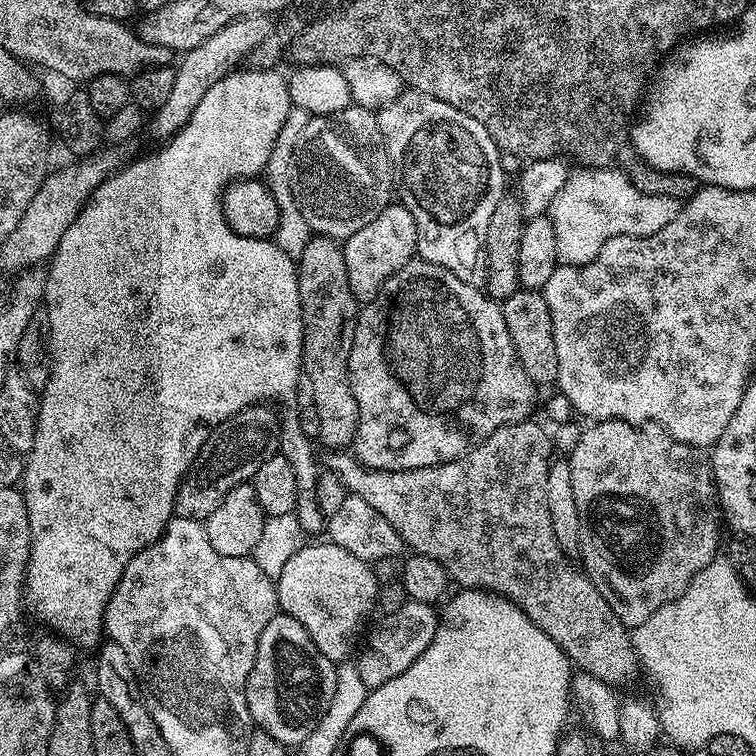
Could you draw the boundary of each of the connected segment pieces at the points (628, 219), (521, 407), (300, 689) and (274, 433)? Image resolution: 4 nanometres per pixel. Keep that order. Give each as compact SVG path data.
M588 168L584 172L573 171L567 182L562 186L554 198L550 215L554 226L554 238L558 238L558 254L565 264L585 264L590 262L602 250L610 238L619 236L649 236L662 226L674 222L678 218L682 204L674 198L662 198L654 194L642 194L626 174L622 174L617 168Z
M414 258L409 264L402 266L402 270L395 272L380 287L380 293L374 299L367 301L356 313L354 342L350 346L350 390L354 390L354 398L358 402L358 430L354 441L356 459L374 470L405 472L415 468L445 464L448 460L468 452L476 444L481 444L486 437L494 434L494 430L529 419L533 415L532 407L536 404L538 385L529 378L526 370L522 370L522 362L518 362L514 342L510 342L510 330L506 330L503 307L481 289L462 282L462 278L458 278L450 270L434 266L434 262Z
M283 614L270 618L266 630L262 630L262 638L258 638L258 654L246 686L253 725L286 746L303 745L310 730L326 714L326 706L334 698L335 685L336 664L314 646L314 638L306 634L306 626L298 618Z
M267 403L251 404L238 414L226 418L202 442L194 462L188 467L184 481L176 490L175 515L207 520L210 514L234 490L234 486L247 484L258 474L258 466L266 458L277 455L280 444L280 424Z

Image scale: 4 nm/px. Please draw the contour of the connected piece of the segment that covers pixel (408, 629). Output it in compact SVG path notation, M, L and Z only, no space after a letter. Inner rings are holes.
M409 599L400 609L394 610L394 614L381 615L380 621L367 629L354 656L358 675L362 677L362 686L370 690L386 686L390 678L398 678L398 674L410 670L410 666L422 658L422 650L432 647L434 634L440 627L440 616L434 609L431 603Z

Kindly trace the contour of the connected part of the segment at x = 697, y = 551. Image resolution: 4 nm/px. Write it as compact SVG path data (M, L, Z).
M597 420L589 423L583 429L578 446L567 457L570 466L570 479L574 486L574 502L578 502L580 515L580 555L582 567L588 577L594 582L598 594L610 602L610 610L618 614L618 618L629 630L642 626L646 618L650 618L659 608L671 604L690 586L690 582L709 562L721 551L720 524L722 528L722 513L720 497L716 495L716 479L712 477L712 466L702 457L701 449L692 448L689 444L678 442L660 424L651 422L639 426L625 420Z

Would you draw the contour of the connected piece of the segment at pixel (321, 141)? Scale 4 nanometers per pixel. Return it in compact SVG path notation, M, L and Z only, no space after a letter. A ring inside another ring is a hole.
M352 103L346 110L338 110L329 116L316 114L308 119L306 130L302 130L298 146L292 151L288 185L292 188L298 210L302 210L302 218L306 218L315 235L343 242L350 234L358 234L358 230L373 218L378 218L378 214L393 203L394 177L377 113Z

